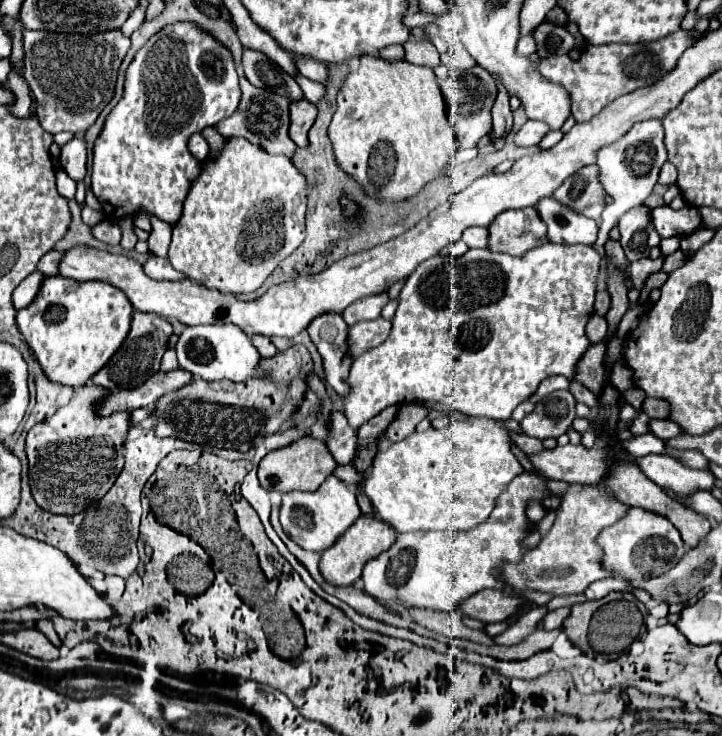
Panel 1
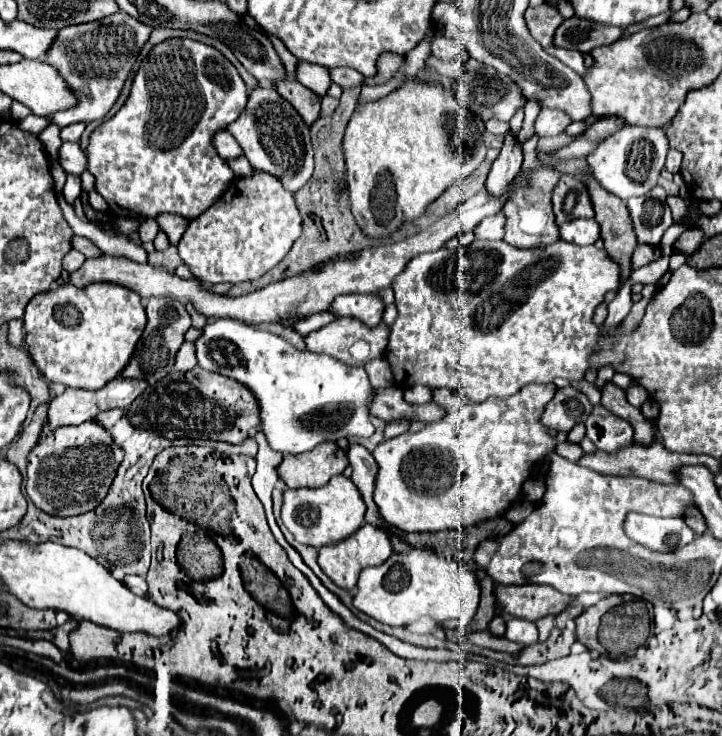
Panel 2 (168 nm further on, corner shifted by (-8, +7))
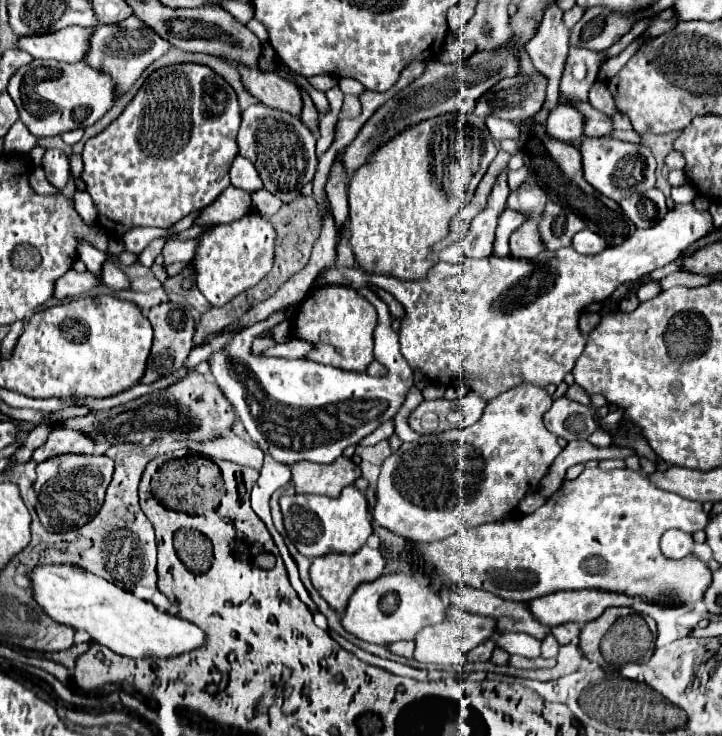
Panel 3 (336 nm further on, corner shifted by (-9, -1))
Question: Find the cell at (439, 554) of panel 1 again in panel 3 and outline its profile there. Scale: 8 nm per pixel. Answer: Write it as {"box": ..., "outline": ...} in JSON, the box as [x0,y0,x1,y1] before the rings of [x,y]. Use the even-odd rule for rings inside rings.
{"box":[342,575,446,645],"outline":[[[382,575],[372,583],[362,583],[354,591],[342,615],[342,627],[366,643],[388,645],[414,639],[422,627],[442,623],[446,609],[442,599],[416,579],[406,575]]]}

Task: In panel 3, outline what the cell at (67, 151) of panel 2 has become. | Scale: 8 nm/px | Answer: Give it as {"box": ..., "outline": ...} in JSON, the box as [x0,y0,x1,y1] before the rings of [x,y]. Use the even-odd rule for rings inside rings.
{"box":[42,149,70,189],"outline":[[[46,149],[42,157],[42,167],[50,185],[54,185],[56,189],[62,189],[66,185],[70,177],[70,163],[60,149]]]}

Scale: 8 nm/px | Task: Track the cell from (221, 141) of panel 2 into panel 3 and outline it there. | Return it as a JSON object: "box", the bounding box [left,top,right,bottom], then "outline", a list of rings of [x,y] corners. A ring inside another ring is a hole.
{"box":[230,155,262,193],"outline":[[[240,155],[236,157],[236,161],[230,169],[230,179],[232,179],[232,187],[242,189],[246,193],[254,193],[254,191],[262,189],[262,181],[260,181],[254,165]]]}

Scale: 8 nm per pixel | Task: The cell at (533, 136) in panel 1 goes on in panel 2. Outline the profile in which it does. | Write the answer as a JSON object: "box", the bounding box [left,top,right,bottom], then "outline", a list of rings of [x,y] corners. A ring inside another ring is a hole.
{"box":[535,107,571,137],"outline":[[[543,107],[537,121],[535,121],[535,133],[539,137],[549,137],[549,135],[559,135],[565,131],[565,127],[571,123],[571,119],[559,111],[559,109],[547,109]]]}

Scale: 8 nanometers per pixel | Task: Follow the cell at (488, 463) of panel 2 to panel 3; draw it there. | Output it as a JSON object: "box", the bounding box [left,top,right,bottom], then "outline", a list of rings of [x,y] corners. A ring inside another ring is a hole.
{"box":[372,387,562,541],"outline":[[[512,387],[494,397],[486,405],[480,421],[472,427],[452,429],[436,437],[420,437],[418,443],[404,443],[382,463],[372,513],[374,521],[408,541],[436,541],[454,535],[456,531],[502,519],[520,503],[524,495],[538,489],[540,479],[548,473],[550,465],[562,451],[556,435],[552,435],[542,423],[542,415],[550,405],[552,399],[542,387]]]}

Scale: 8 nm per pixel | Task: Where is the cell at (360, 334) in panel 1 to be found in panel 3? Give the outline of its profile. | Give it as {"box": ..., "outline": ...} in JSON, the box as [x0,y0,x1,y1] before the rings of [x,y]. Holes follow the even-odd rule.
{"box":[262,339,312,359],"outline":[[[290,339],[286,343],[278,343],[266,351],[262,351],[262,355],[270,355],[270,357],[284,357],[284,359],[298,359],[302,355],[306,355],[308,351],[312,351],[310,343],[298,341],[298,339]]]}

